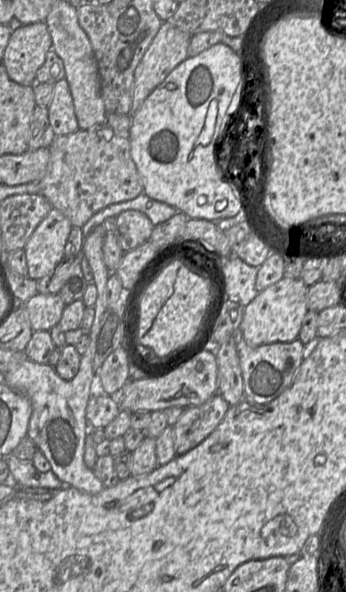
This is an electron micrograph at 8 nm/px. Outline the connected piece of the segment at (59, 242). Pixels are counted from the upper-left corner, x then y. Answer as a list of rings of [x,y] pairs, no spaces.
[[[52,208],[36,227],[23,250],[28,277],[40,280],[50,274],[64,257],[64,249],[73,228],[59,210]]]

